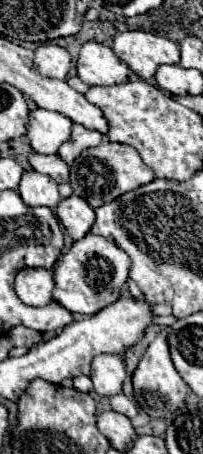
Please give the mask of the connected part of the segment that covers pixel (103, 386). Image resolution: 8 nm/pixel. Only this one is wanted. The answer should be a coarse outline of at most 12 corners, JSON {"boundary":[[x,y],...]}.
{"boundary":[[122,354],[92,360],[90,378],[98,396],[122,392]]}

